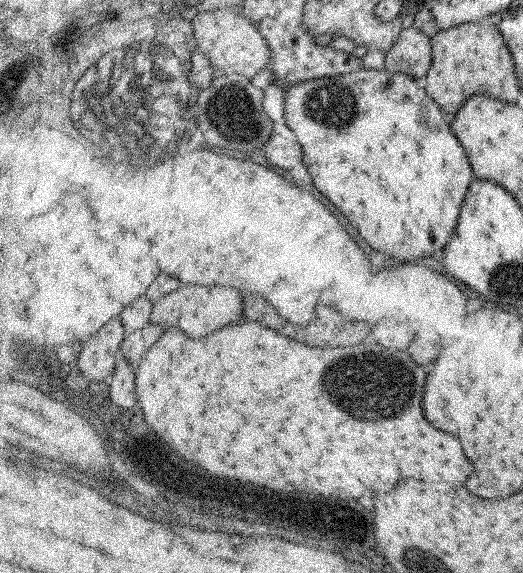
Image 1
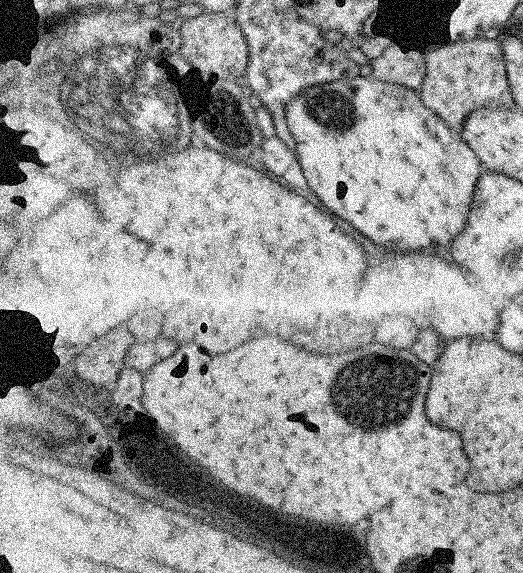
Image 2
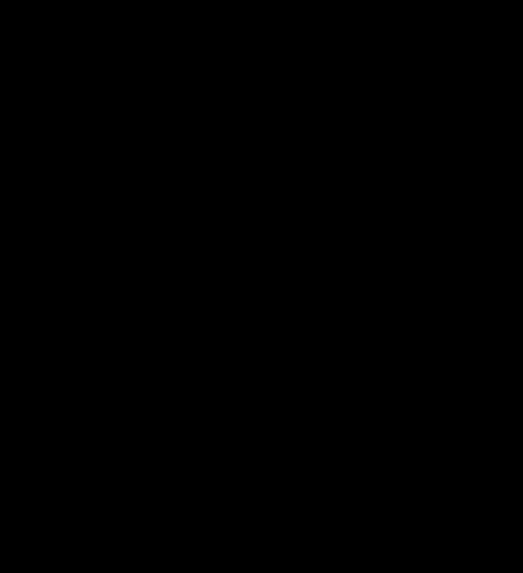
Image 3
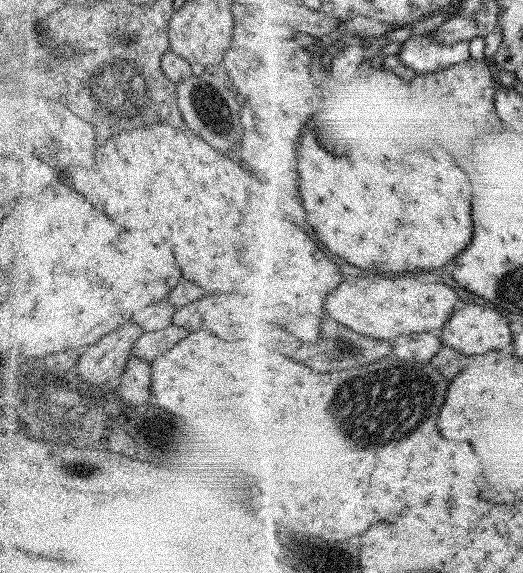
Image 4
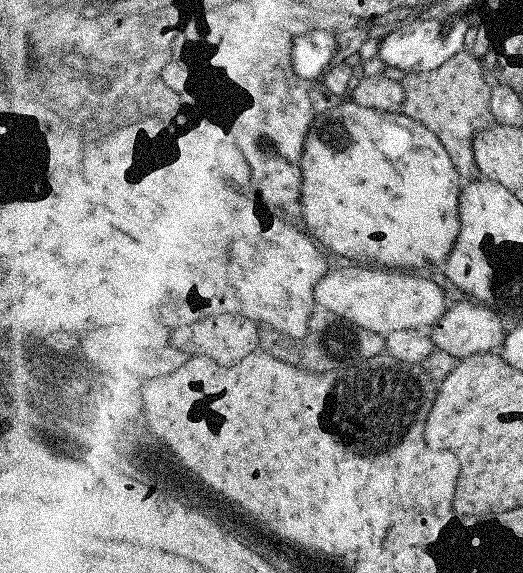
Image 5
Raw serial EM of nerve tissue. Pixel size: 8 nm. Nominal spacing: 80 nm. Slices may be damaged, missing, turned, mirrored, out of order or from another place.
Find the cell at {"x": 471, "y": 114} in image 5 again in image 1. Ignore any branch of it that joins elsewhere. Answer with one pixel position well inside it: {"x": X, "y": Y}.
{"x": 472, "y": 57}

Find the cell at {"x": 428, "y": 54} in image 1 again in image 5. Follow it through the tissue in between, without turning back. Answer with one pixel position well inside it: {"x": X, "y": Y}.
{"x": 377, "y": 92}

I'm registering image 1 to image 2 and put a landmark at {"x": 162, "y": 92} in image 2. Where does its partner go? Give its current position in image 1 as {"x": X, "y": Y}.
{"x": 172, "y": 92}

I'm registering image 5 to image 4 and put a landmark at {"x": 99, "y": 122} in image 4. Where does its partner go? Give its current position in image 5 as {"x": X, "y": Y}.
{"x": 91, "y": 128}

